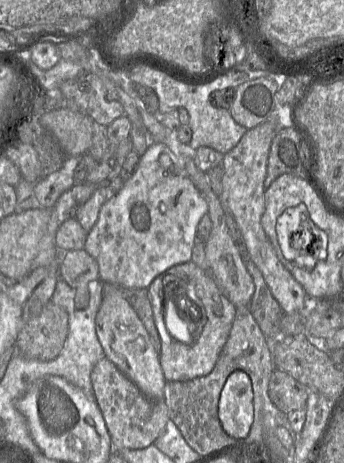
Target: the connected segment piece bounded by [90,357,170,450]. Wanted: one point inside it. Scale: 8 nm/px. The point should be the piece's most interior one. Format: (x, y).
(133, 421)

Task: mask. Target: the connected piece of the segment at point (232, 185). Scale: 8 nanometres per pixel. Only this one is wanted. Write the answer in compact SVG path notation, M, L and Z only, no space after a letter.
M278 103L277 115L274 118L248 129L237 145L224 154L222 162L224 170L223 191L219 197L224 213L230 213L235 218L250 256L261 271L272 295L284 313L294 314L300 313L304 309L308 294L280 262L261 225L261 218L265 210L265 191L267 188L264 182L267 175L268 154L271 141L276 134L277 123L280 128L290 128L289 104L281 105Z

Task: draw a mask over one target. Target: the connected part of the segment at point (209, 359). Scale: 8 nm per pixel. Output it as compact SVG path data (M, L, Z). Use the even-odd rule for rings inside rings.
M193 261L172 266L157 276L148 287L148 293L153 310L154 322L161 342L161 349L159 351L160 364L167 382L187 381L208 375L215 367L219 355L229 337L233 321L236 316L236 306L233 305L225 296L216 281L211 277L210 273L207 273L199 268ZM171 291L179 292L179 296L177 297L182 298L178 298L178 302L180 302L180 300L186 300L186 303L183 302L183 307L178 308L175 305L176 297L174 301L171 300ZM188 303L195 305L196 308L198 308L198 306L200 307L200 310L197 309L194 312L195 319L202 319L201 309L204 310L206 317L206 323L203 329L194 338L192 338L189 333L189 322L191 320L184 318L182 315L182 313L186 313L183 310L186 308Z

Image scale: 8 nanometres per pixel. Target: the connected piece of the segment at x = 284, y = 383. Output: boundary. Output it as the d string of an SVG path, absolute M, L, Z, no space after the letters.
M276 369L270 378L269 396L278 409L290 413L306 408L309 389L287 372Z

